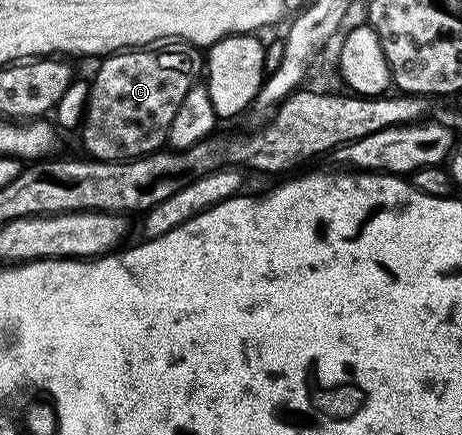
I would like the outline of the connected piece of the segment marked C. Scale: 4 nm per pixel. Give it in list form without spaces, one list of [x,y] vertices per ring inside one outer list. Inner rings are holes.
[[[166,43],[161,47],[139,47],[111,53],[101,58],[97,62],[97,65],[98,70],[94,73],[94,81],[91,80],[89,82],[90,97],[86,100],[84,120],[80,126],[82,145],[90,152],[87,154],[95,161],[128,161],[131,157],[147,157],[149,153],[157,153],[167,144],[166,136],[168,135],[168,127],[172,127],[172,119],[176,116],[176,111],[180,111],[180,103],[184,103],[184,95],[188,95],[190,88],[199,80],[200,74],[204,69],[204,57],[197,45],[191,45],[189,43]]]

